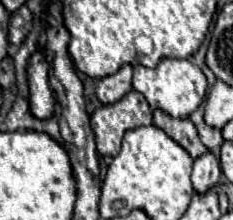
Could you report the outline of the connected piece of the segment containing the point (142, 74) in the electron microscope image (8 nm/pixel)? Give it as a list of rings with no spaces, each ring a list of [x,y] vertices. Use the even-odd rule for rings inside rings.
[[[165,58],[165,60],[159,62],[157,68],[135,66],[133,90],[145,96],[145,100],[151,106],[151,110],[159,108],[159,110],[167,112],[173,118],[185,120],[201,104],[201,100],[205,98],[207,80],[205,80],[203,72],[191,60],[171,60],[171,58]]]

